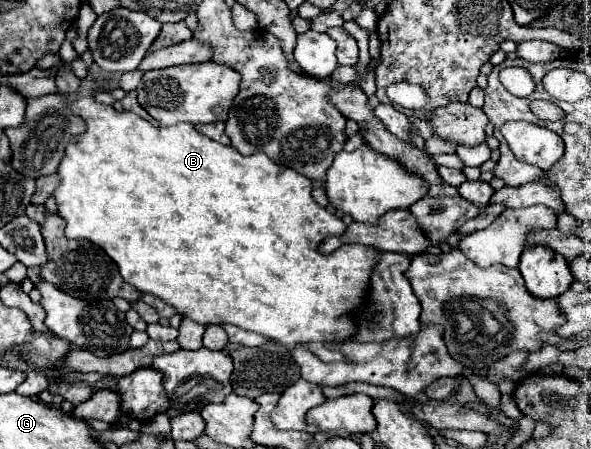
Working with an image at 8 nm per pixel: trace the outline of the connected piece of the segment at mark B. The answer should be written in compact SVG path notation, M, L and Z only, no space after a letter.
M77 97L71 103L71 111L77 111L87 123L85 135L77 139L77 143L71 143L67 147L65 157L59 165L59 175L61 175L61 185L55 191L55 199L59 205L59 215L67 221L65 235L69 239L91 239L91 243L103 247L107 255L117 263L119 273L127 283L133 287L139 287L139 291L153 293L165 303L171 303L183 317L187 315L221 315L215 319L205 319L205 317L191 317L193 321L201 325L221 325L221 323L231 323L247 331L255 331L259 335L269 337L271 341L277 341L285 347L307 347L313 351L321 361L333 363L333 361L343 361L345 355L341 351L331 351L327 345L337 343L343 345L351 341L351 337L357 333L357 327L353 323L353 313L365 303L365 295L369 291L369 279L371 273L377 265L377 253L379 249L367 247L367 245L343 245L339 251L333 251L331 255L321 255L317 251L319 243L331 235L343 235L343 221L329 213L325 207L317 205L315 199L311 197L313 183L311 179L299 175L297 171L291 171L287 167L279 167L277 163L271 163L267 155L255 153L249 157L239 155L233 147L225 147L217 141L207 139L205 135L199 135L189 123L179 123L173 127L153 127L145 119L141 119L135 113L119 113L111 105L101 105L93 97Z

